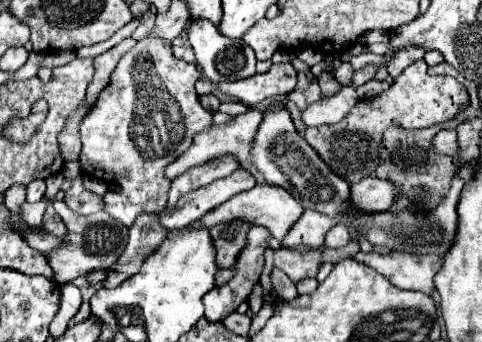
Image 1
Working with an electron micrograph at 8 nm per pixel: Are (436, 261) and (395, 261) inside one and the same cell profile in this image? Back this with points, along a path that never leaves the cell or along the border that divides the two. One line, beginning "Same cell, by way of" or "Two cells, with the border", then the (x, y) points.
Same cell, by way of (416, 271)

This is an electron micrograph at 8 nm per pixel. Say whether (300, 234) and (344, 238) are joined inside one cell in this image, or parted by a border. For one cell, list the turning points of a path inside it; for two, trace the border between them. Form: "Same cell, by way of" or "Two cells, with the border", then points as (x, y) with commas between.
Two cells, with the border (323, 247), (323, 245), (325, 244), (325, 236), (327, 232), (333, 226), (336, 226), (340, 222)

